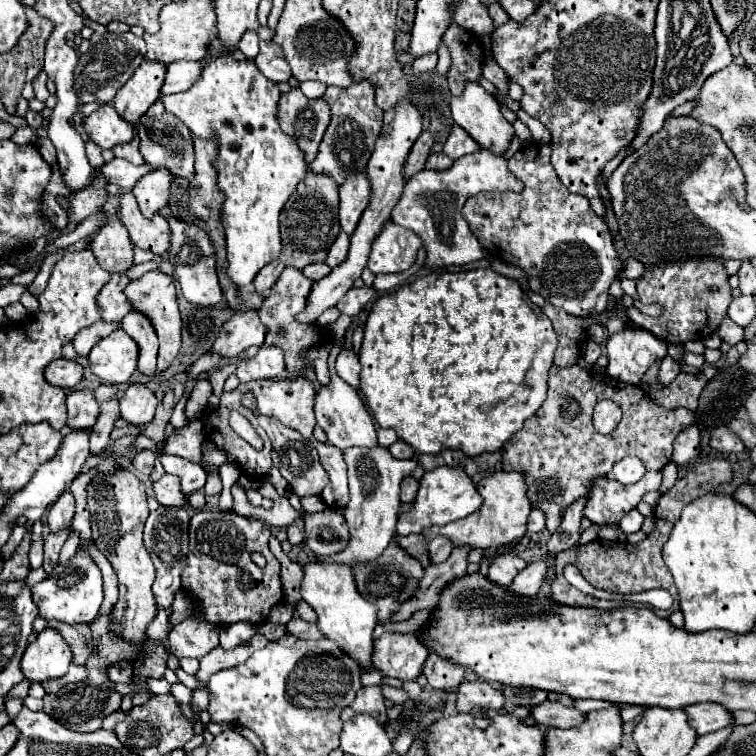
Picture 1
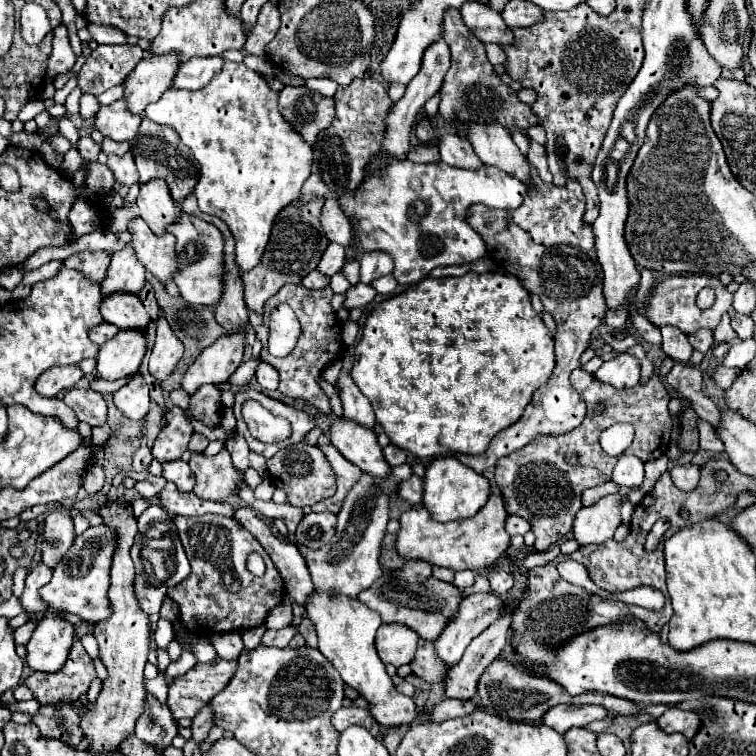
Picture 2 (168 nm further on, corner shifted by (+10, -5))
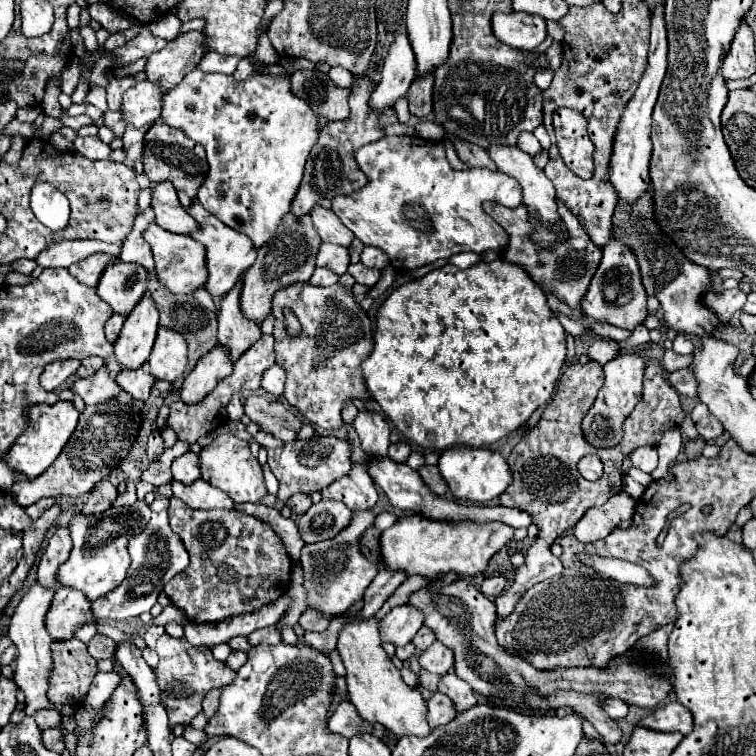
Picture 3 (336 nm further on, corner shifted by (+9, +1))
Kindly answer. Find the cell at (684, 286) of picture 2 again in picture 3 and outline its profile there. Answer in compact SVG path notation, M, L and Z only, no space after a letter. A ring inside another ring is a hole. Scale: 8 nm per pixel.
M740 289L708 291L702 297L702 305L706 305L706 309L710 309L718 317L720 325L726 325L730 317L742 309L744 303L746 303L746 293L742 293Z

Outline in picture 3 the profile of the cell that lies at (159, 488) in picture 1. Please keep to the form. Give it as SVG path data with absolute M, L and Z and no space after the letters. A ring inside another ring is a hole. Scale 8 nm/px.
M202 479L190 485L172 481L172 491L174 491L174 497L184 501L190 509L234 509L234 501L224 491L220 491L218 487L212 487Z

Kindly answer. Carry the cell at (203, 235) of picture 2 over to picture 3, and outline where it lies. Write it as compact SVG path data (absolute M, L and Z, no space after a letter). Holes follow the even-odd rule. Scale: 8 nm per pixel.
M192 203L188 207L188 213L194 217L194 221L198 223L198 231L190 233L198 243L202 243L206 247L206 269L208 269L208 279L204 283L204 289L212 295L212 297L224 297L236 283L238 275L242 275L252 263L254 263L254 257L256 257L256 249L252 245L252 241L230 229L228 225L224 225L222 221L218 221L218 217L214 217L212 213L208 213L206 209L202 209L202 205L198 203Z

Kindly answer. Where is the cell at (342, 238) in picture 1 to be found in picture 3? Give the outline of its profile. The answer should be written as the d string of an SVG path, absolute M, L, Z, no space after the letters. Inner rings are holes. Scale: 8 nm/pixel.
M322 243L320 245L318 257L316 257L316 267L328 267L334 273L342 275L342 273L346 273L348 265L350 265L350 259L348 259L346 247L334 245L334 243Z

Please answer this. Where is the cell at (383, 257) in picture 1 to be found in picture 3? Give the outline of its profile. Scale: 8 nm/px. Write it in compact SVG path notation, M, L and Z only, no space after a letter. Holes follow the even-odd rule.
M364 247L362 249L362 255L360 255L360 263L364 267L370 267L370 269L384 269L388 267L390 259L386 257L386 253L382 253L380 249L374 249L374 247Z

